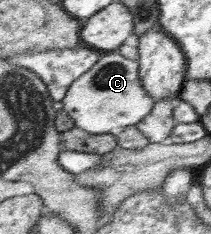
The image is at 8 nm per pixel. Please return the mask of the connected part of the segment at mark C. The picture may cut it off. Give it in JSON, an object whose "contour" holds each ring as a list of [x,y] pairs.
{"contour":[[[103,53],[99,63],[94,65],[69,88],[61,103],[63,103],[63,109],[77,122],[77,128],[99,135],[118,134],[126,127],[137,126],[152,112],[156,101],[142,84],[139,60],[129,59],[121,54]]]}

